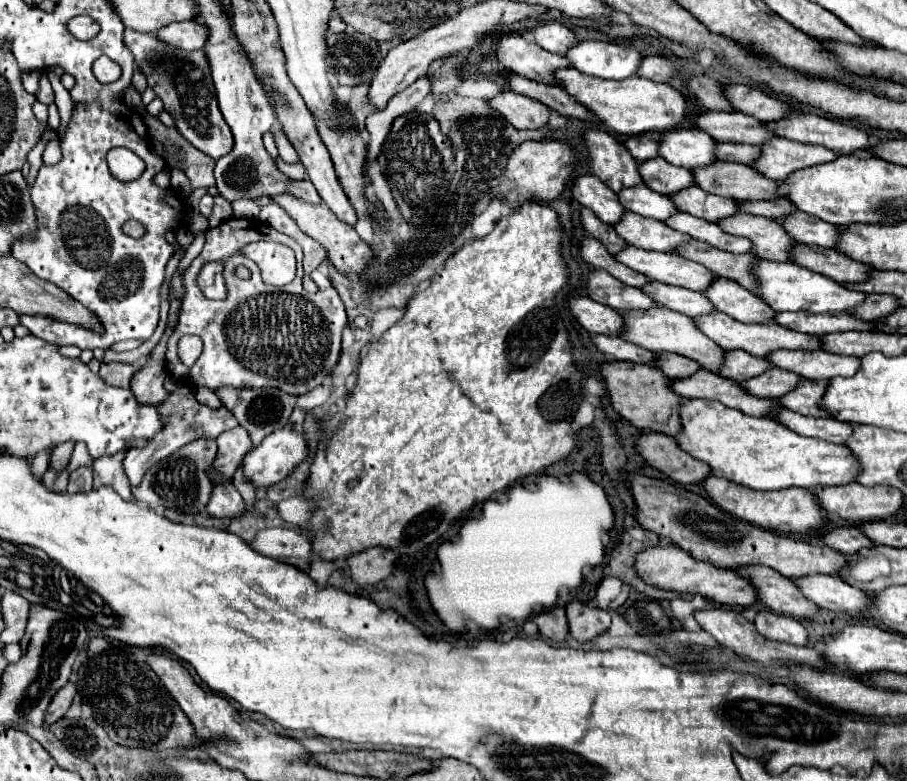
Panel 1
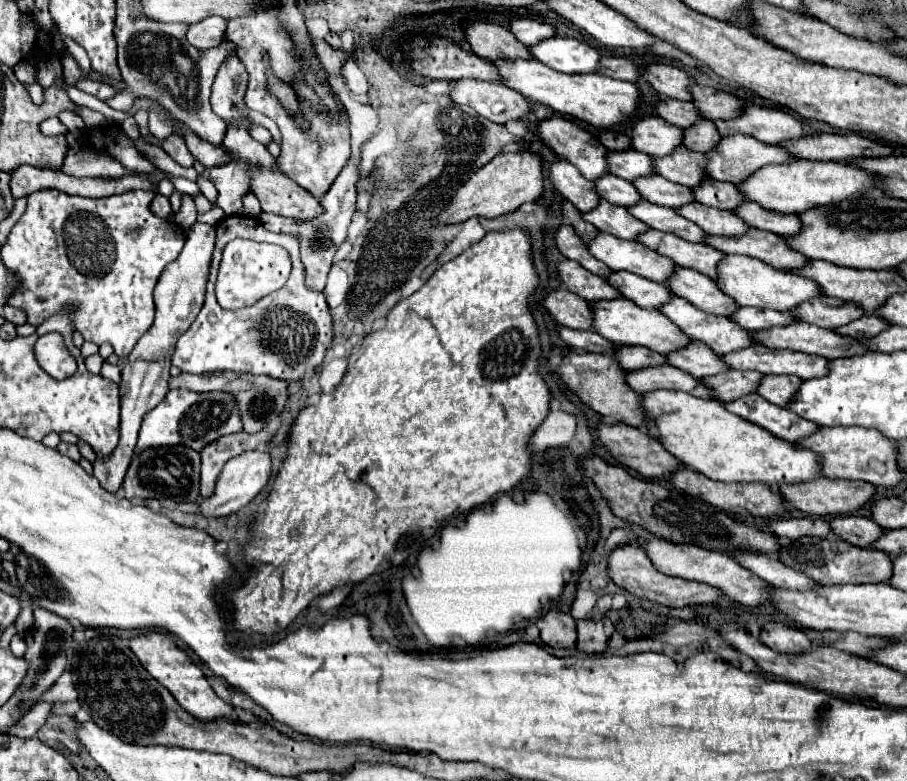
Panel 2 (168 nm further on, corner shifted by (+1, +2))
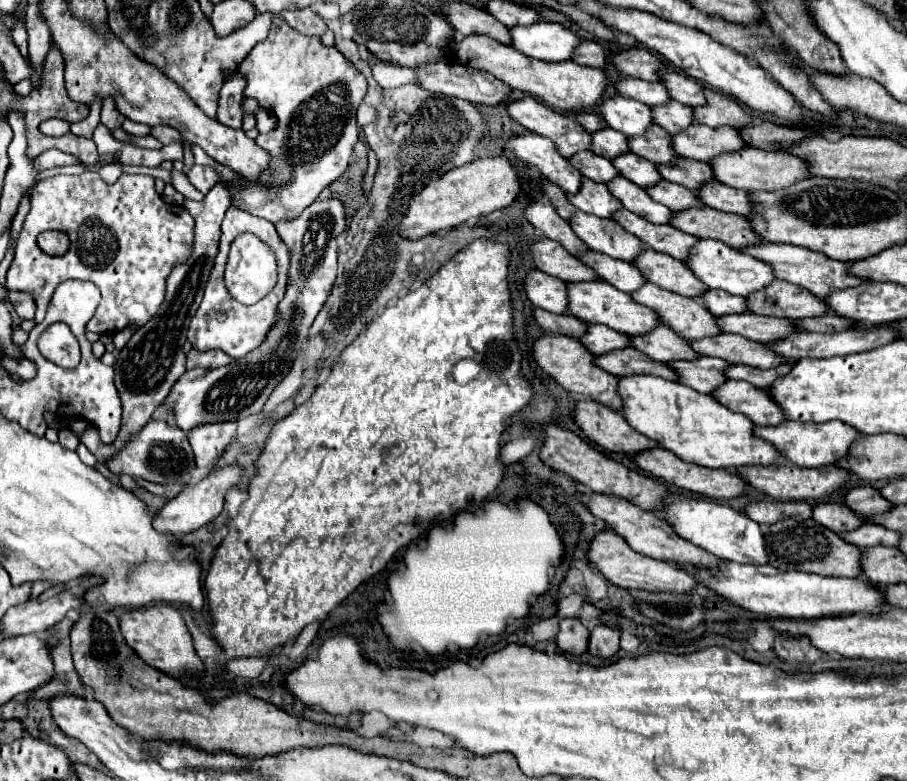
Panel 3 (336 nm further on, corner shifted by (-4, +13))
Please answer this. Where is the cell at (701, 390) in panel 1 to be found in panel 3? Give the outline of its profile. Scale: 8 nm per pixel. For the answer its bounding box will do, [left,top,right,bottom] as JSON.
[595,347,677,381]

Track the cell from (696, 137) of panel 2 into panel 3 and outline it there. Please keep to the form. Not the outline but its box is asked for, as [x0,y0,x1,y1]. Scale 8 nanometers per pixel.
[651,101,693,133]

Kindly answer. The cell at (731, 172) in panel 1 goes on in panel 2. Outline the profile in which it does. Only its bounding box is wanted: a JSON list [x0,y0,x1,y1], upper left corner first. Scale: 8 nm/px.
[654,146,708,188]

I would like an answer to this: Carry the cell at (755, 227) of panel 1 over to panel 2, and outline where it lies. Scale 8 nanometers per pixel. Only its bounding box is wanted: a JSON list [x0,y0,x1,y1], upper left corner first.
[678,202,750,236]

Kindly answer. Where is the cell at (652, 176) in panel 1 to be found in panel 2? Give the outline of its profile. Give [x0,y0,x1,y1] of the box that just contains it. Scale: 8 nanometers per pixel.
[610,150,654,182]

